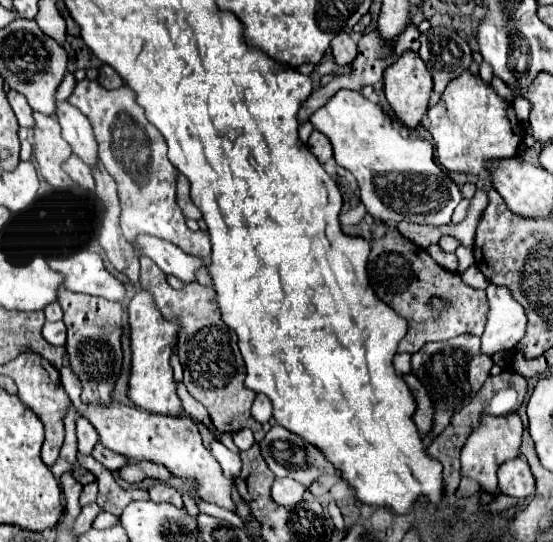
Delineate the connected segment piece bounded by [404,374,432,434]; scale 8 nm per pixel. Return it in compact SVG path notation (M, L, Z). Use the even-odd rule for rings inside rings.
M406 374L404 380L406 380L406 384L408 384L408 388L410 388L410 392L412 392L414 400L416 400L416 412L414 412L412 420L414 420L416 428L418 428L418 432L420 434L426 434L432 428L432 422L430 422L432 420L432 404L430 404L430 398L428 398L424 386L418 382L418 378L414 374Z

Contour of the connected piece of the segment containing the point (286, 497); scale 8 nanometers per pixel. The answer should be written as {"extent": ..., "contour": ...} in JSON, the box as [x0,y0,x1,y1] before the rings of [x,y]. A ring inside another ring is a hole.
{"extent":[272,478,306,506],"contour":[[[276,478],[274,486],[272,486],[272,498],[284,506],[298,504],[302,500],[304,492],[306,492],[306,488],[290,478]]]}

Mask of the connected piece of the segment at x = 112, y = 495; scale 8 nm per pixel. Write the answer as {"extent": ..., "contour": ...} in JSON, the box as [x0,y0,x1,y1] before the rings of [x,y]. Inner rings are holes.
{"extent":[77,452,148,510],"contour":[[[78,452],[77,460],[82,468],[88,468],[92,474],[96,474],[96,480],[98,480],[98,500],[96,500],[96,504],[102,510],[124,510],[134,500],[148,500],[146,490],[140,490],[140,488],[122,490],[116,484],[112,472],[106,470],[100,462],[96,462],[91,455],[84,456]]]}

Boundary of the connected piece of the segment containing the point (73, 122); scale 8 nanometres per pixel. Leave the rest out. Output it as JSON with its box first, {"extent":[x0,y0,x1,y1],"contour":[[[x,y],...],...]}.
{"extent":[56,102,98,166],"contour":[[[70,102],[56,104],[56,118],[62,128],[62,138],[72,146],[74,154],[78,154],[88,166],[96,166],[98,144],[88,118],[82,112],[78,112],[78,108],[70,106]]]}

